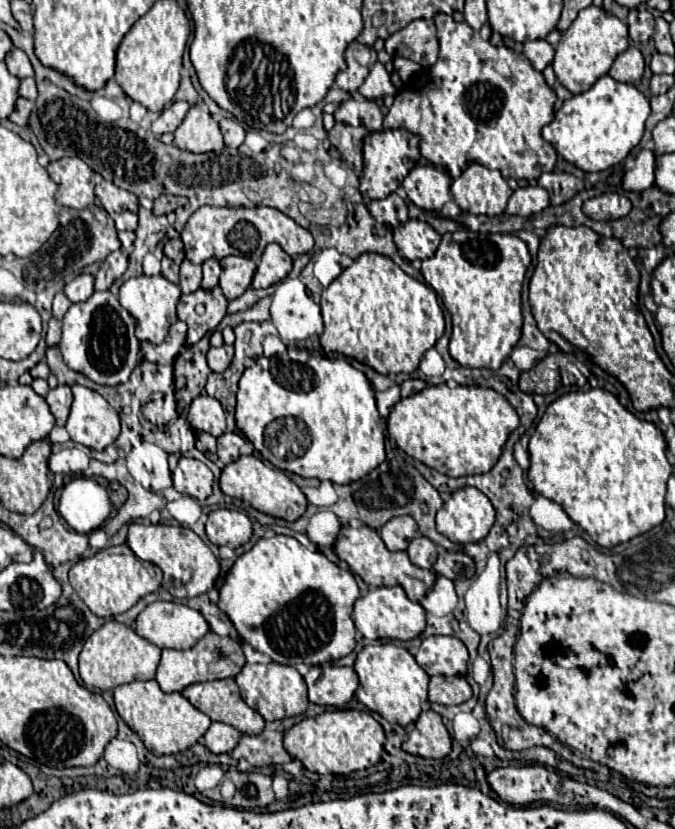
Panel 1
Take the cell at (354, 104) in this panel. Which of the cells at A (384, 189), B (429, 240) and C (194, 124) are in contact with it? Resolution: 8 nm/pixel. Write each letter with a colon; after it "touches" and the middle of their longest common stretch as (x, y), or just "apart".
A: touches (374, 130)
B: apart
C: apart

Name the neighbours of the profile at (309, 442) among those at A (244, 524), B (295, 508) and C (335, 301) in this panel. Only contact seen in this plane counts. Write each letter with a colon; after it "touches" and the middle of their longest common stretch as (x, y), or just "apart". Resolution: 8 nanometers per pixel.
A: apart
B: touches (279, 468)
C: touches (326, 353)

